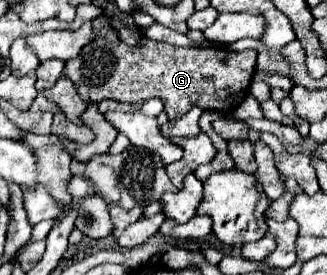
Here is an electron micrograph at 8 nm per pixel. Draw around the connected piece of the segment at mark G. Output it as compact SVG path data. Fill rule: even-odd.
M97 17L93 29L97 35L95 41L83 47L79 57L67 61L63 71L87 103L99 103L103 99L145 103L157 97L163 101L169 121L175 121L195 105L205 111L235 111L249 95L257 61L257 51L253 49L235 53L219 47L175 47L145 37L139 49L131 49L123 45L107 17Z

